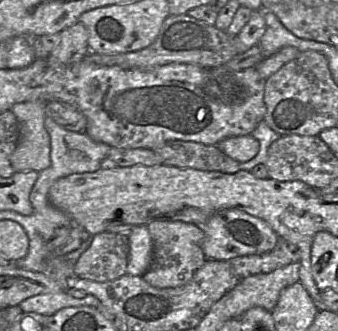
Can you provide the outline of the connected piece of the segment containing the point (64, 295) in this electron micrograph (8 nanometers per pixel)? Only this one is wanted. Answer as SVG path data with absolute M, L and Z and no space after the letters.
M67 292L47 293L30 297L19 304L23 313L52 315L66 307L91 306L104 313L101 302L94 295L75 298Z

